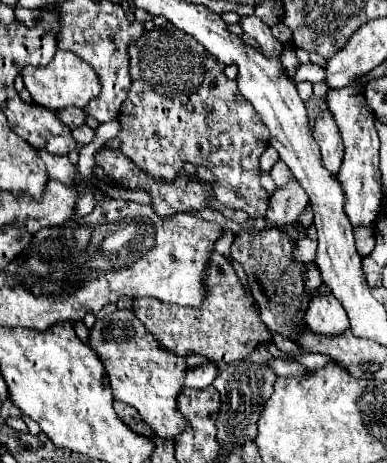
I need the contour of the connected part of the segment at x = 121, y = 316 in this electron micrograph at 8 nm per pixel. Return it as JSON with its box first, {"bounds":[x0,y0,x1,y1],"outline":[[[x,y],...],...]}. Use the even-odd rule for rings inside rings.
{"bounds":[90,310,188,442],"outline":[[[116,310],[108,318],[96,320],[90,330],[90,346],[104,362],[114,398],[134,406],[158,438],[170,438],[174,442],[188,426],[186,418],[178,410],[178,394],[184,388],[186,360],[162,350],[132,310]]]}

